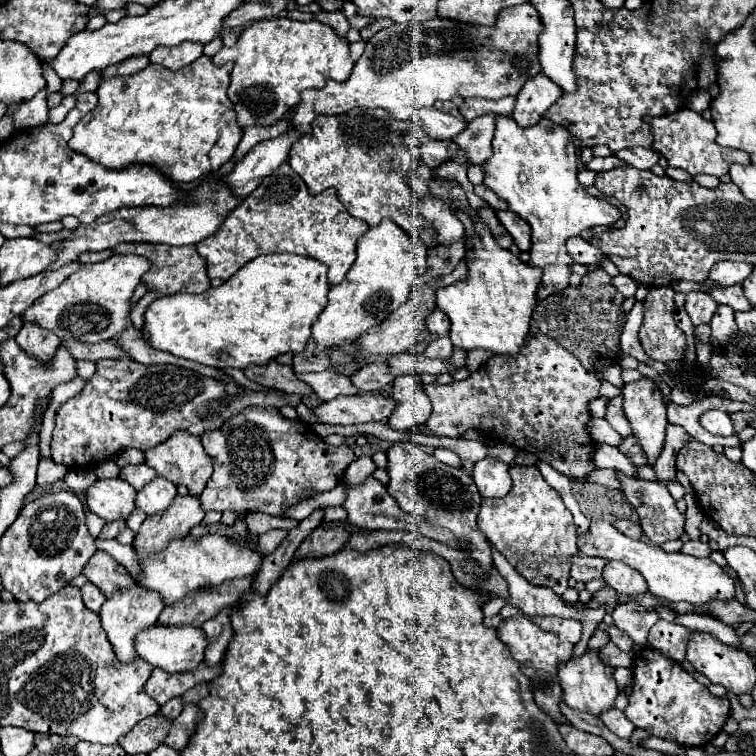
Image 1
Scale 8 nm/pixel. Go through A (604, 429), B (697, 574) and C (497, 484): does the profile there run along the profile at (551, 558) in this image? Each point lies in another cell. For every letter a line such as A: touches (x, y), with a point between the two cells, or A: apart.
A: apart
B: touches (576, 543)
C: touches (507, 492)

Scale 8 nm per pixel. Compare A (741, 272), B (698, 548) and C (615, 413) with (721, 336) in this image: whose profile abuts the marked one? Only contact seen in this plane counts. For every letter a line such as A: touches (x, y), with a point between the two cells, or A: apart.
A: apart
B: apart
C: apart

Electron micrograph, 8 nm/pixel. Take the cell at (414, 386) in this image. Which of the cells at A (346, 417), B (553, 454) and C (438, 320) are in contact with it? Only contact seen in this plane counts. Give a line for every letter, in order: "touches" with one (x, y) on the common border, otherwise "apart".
A: touches (392, 409)
B: touches (430, 402)
C: apart

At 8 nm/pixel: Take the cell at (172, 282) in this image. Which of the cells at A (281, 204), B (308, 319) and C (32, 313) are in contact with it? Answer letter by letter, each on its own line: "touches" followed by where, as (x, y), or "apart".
A: touches (205, 259)
B: touches (186, 292)
C: touches (142, 256)

